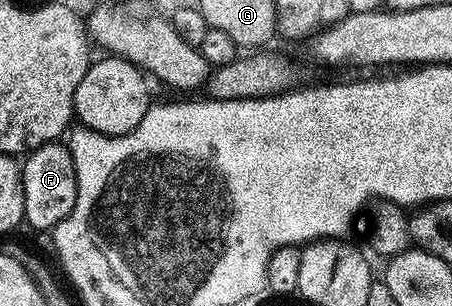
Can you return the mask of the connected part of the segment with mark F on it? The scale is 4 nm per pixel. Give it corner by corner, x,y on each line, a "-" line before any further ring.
61,140
50,141
33,150
21,162
21,166
25,224
27,226
30,224
34,229
53,230
54,226
59,225
68,216
72,207
76,207
78,180
74,160
70,154
70,146

